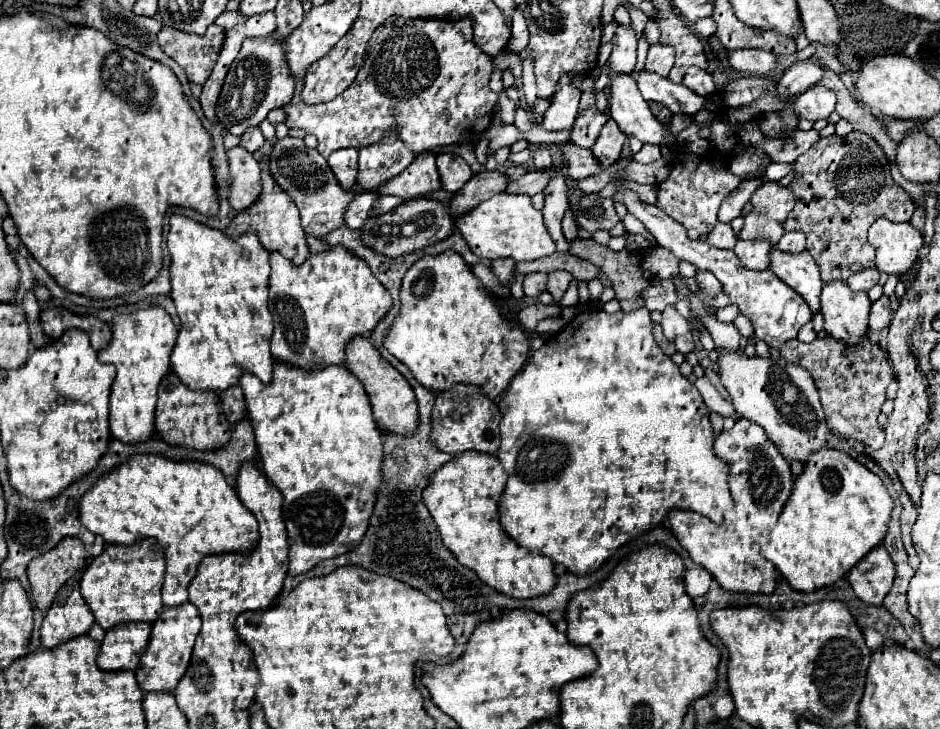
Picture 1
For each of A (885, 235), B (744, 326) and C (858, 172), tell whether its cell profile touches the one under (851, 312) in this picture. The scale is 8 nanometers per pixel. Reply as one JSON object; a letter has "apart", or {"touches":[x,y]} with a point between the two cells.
{"A":"apart","B":"apart","C":{"touches":[834,280]}}

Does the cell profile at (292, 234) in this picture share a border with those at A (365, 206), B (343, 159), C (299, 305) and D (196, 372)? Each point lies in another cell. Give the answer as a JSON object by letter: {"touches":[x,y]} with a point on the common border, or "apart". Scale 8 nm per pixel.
{"A":"apart","B":"apart","C":{"touches":[289,259]},"D":{"touches":[247,231]}}

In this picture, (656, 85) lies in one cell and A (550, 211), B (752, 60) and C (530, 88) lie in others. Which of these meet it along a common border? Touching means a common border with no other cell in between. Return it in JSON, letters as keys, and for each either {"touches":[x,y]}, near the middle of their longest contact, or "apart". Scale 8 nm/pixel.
{"A":"apart","B":"apart","C":"apart"}

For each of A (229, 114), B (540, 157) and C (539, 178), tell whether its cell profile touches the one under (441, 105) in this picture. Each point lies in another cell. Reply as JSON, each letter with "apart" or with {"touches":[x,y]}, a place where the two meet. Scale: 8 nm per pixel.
{"A":{"touches":[289,101]},"B":"apart","C":"apart"}

